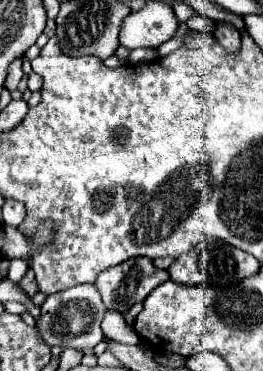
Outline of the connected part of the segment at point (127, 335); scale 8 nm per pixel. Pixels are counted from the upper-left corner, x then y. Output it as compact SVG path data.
M106 311L102 330L105 336L123 344L137 345L141 341L135 330L126 324L123 315L117 311Z

